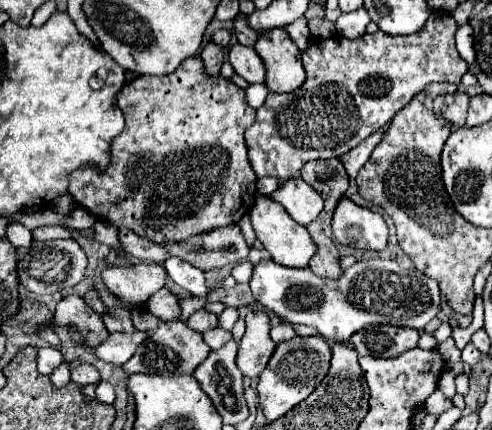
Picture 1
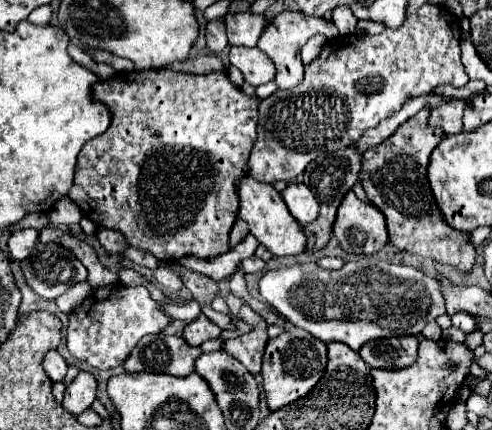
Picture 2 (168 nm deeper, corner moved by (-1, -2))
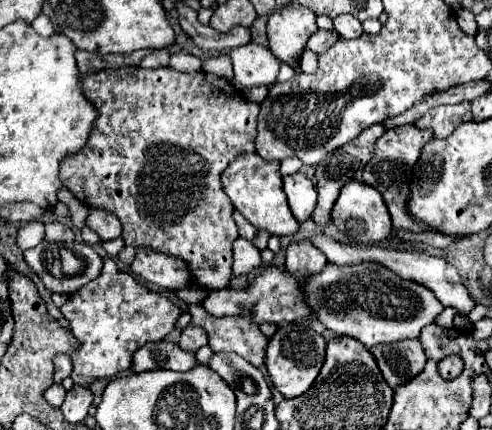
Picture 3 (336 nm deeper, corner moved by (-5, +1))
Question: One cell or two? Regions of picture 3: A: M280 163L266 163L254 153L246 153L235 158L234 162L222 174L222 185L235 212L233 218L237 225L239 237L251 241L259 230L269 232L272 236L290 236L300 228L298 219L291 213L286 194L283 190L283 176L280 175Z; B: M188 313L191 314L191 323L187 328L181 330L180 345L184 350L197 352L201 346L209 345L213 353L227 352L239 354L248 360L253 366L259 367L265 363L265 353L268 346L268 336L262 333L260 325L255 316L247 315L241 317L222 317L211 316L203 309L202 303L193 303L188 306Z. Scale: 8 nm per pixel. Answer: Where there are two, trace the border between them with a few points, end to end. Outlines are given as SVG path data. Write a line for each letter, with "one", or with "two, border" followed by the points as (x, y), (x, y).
A: two, border (235, 211), (239, 211), (257, 230)
B: two, border (190, 323), (199, 325), (205, 331), (208, 344)

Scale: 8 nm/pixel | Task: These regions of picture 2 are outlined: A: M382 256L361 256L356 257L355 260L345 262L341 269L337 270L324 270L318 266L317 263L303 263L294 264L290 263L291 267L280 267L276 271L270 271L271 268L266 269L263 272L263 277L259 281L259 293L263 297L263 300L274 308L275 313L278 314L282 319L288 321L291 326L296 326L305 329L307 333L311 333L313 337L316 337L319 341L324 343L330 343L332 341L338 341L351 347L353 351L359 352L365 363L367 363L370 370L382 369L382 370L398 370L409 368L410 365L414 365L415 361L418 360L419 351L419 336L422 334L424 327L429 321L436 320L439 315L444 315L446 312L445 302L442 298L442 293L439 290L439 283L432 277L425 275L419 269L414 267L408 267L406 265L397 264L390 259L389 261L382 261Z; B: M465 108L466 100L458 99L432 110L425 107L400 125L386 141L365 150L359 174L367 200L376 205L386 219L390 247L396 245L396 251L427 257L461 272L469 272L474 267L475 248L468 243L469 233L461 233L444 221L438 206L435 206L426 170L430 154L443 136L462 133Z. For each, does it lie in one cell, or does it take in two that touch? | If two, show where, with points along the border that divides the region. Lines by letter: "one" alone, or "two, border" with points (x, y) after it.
A: two, border (418, 336), (409, 334), (369, 340), (359, 351)
B: two, border (430, 109), (427, 123), (430, 126), (438, 127), (445, 134)

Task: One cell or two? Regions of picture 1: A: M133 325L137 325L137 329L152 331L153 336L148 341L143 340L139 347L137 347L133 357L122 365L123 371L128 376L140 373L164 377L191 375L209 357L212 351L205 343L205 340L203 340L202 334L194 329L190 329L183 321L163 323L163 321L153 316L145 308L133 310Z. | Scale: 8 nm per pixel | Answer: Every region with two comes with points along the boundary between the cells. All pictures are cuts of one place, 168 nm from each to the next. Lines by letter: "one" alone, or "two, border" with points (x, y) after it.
A: one

